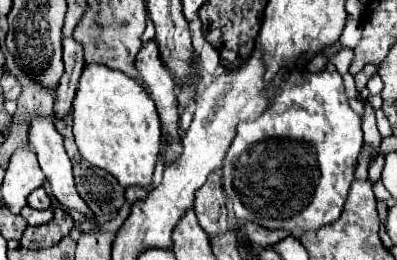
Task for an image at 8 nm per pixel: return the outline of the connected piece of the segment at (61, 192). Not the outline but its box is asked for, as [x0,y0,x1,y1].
[30,117,94,219]

